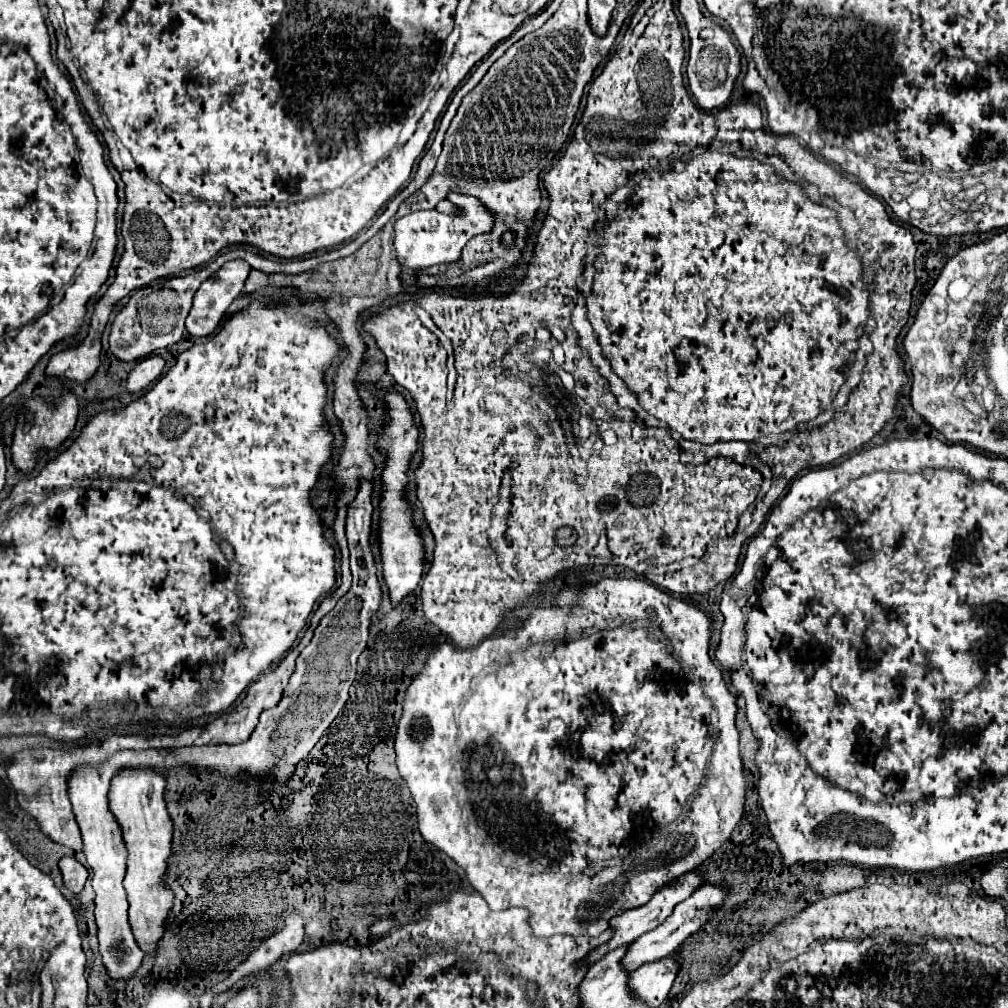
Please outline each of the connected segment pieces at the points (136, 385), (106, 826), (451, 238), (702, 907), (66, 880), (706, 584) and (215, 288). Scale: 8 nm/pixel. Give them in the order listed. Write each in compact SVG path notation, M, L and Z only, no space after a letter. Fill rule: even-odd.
M153 354L153 356L143 358L143 360L137 362L135 368L131 370L129 380L127 380L127 390L129 390L129 392L143 390L145 386L149 386L153 380L157 380L157 378L161 376L163 368L165 368L165 358L159 356L159 354Z
M73 808L73 812L83 834L83 844L85 844L83 852L87 856L87 864L93 870L91 884L97 894L95 916L99 926L97 936L99 936L99 952L101 952L103 964L111 980L117 980L117 982L131 980L135 972L141 968L145 952L139 948L127 918L129 904L125 904L125 888L123 888L127 846L123 842L123 832L119 830L119 822L115 820L111 808Z
M449 190L447 200L463 208L463 216L447 216L441 214L436 209L417 210L406 216L399 218L394 223L395 230L395 250L397 250L397 262L401 266L399 280L403 282L405 288L417 286L419 272L435 266L435 264L447 264L447 262L457 262L461 258L461 250L465 242L479 232L489 232L491 226L495 224L495 212L487 208L479 198L475 196L465 196L455 190Z
M705 884L705 886L697 888L687 900L683 900L675 906L671 916L667 920L663 920L663 924L659 924L655 930L643 934L641 938L637 938L635 942L629 944L625 956L621 958L621 968L625 972L633 972L635 968L639 968L645 962L655 962L655 960L661 960L661 958L669 956L689 934L697 932L709 920L709 914L723 904L723 898L725 898L725 890L721 886Z
M61 858L59 860L59 870L63 874L63 884L67 890L79 894L83 890L83 884L87 880L87 868L83 864L79 864L75 858Z
M735 534L727 546L715 546L709 548L709 556L695 564L680 571L671 572L666 575L667 590L674 596L681 597L690 594L707 594L717 584L725 582L733 576L741 552L739 534Z
M231 260L231 262L223 264L213 276L209 276L193 296L193 306L191 306L191 312L189 312L187 320L185 320L187 332L193 334L193 336L213 334L215 328L219 326L221 318L225 316L229 304L243 292L243 284L245 284L249 272L251 272L251 266L245 260Z

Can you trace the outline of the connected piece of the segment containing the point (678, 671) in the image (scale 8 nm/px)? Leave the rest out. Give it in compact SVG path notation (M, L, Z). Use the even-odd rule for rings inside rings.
M605 578L605 580L601 580L597 586L583 588L583 592L577 592L577 590L563 590L563 592L559 592L559 594L553 598L551 606L535 610L535 612L531 614L531 618L529 618L525 624L519 624L519 626L515 626L515 628L511 628L511 630L507 630L507 632L501 632L495 636L493 635L482 641L479 646L461 649L457 648L457 646L453 646L453 644L441 644L441 646L431 654L431 658L427 660L427 666L415 676L415 680L411 682L411 686L407 688L407 694L405 694L403 716L401 716L401 722L399 722L399 726L397 726L397 738L395 738L397 766L399 766L399 772L401 772L403 780L407 782L407 786L409 786L409 790L411 790L411 796L413 796L415 804L417 804L419 832L423 834L423 838L425 838L427 842L435 844L439 850L443 850L449 858L453 858L453 860L467 872L467 878L469 878L469 882L473 884L473 888L487 900L487 904L489 904L495 912L507 910L507 908L525 908L525 910L529 912L529 926L531 926L531 930L533 930L535 936L555 936L555 934L567 934L567 936L599 936L601 932L605 932L605 930L609 928L607 922L609 922L613 916L623 914L625 910L631 910L631 908L637 908L637 906L647 904L649 898L655 894L657 888L661 888L663 884L671 882L673 878L677 878L677 876L681 876L681 874L685 874L685 872L691 872L695 866L699 866L705 858L709 858L709 856L711 856L711 854L731 836L735 824L739 822L739 818L741 818L741 814L743 814L743 802L745 802L745 776L743 776L741 756L739 756L739 734L737 734L737 730L735 730L735 712L737 712L735 696L729 694L729 690L727 690L727 686L725 686L725 682L723 678L721 678L721 670L711 662L711 658L709 658L709 654L707 654L707 652L709 652L709 626L711 626L711 622L709 622L709 618L707 618L701 610L697 610L697 608L685 604L683 600L677 600L677 598L669 596L667 592L657 590L655 586L647 584L645 580L619 580L619 578L613 580L613 578ZM687 800L693 802L693 808L691 808L691 810L685 814L685 818L679 822L683 804L685 804ZM671 822L679 822L679 824L673 824L673 826L675 826L675 830L671 832L671 834L673 834L673 842L671 842L671 838L667 836L667 846L665 846L665 848L661 848L657 854L645 856L645 858L641 860L641 862L655 860L655 862L659 862L659 866L657 866L655 870L641 870L641 868L639 868L641 862L635 862L635 860L639 860L639 856L643 856L643 852L647 852L647 844L655 844L655 840L659 840L659 836L663 834L663 830L669 830L669 824L671 824ZM611 858L617 858L617 864L611 864L611 866L607 866L607 868L603 868L601 872L591 874L591 876L575 876L575 872L585 872L587 868L595 868L595 864L611 862ZM535 864L541 864L541 866L545 866L546 869L543 868L543 870L539 870ZM551 864L563 866L563 868L567 868L571 874L569 874L569 876L563 876L560 871L554 872L551 868Z

